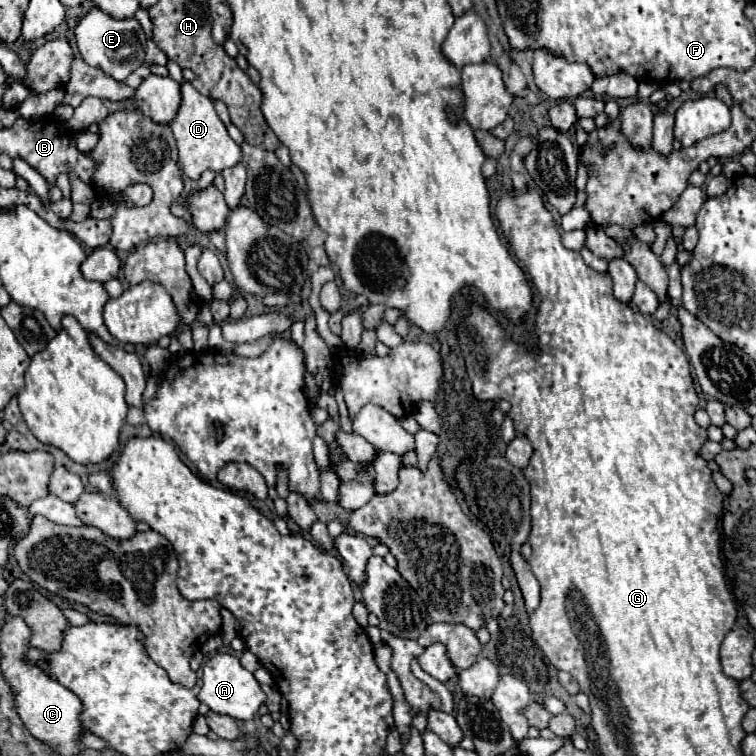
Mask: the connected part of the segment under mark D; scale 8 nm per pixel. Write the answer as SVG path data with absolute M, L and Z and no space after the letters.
M181 81L181 105L169 127L177 141L179 165L189 179L199 179L207 169L221 173L223 169L233 167L241 161L241 149L229 137L223 121L217 117L213 101L209 97L203 97L189 81Z

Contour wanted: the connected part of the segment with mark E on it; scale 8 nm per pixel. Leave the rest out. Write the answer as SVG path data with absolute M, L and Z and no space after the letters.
M93 7L75 27L75 41L79 55L91 67L101 69L115 81L125 81L145 59L145 33L137 19L113 19L101 9Z

